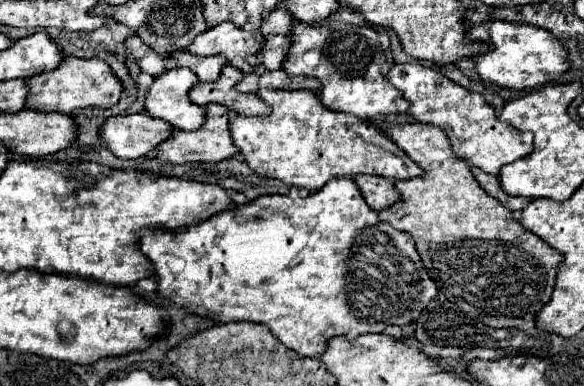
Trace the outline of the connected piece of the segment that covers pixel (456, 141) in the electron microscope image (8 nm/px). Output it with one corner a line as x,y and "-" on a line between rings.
395,64
387,74
389,82
411,102
409,114
417,122
439,126
451,140
453,150
469,164
481,168
491,176
499,176
505,164
521,160
533,152
533,134
513,128
509,122
501,122
495,110
485,102
479,92
469,92
455,84
441,72
423,64

